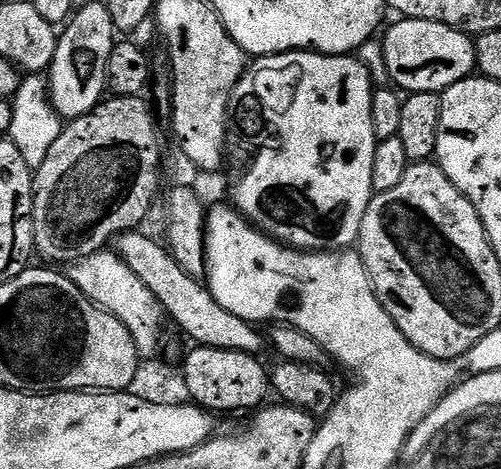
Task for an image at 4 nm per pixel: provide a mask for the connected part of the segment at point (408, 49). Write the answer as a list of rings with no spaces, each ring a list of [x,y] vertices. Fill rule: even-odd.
[[[401,18],[390,28],[384,31],[385,39],[381,42],[381,58],[385,61],[385,70],[398,91],[418,94],[431,92],[444,94],[447,88],[459,84],[464,78],[470,77],[477,68],[477,48],[474,39],[464,34],[462,30],[451,28],[442,22],[431,20],[415,20],[414,18]]]

